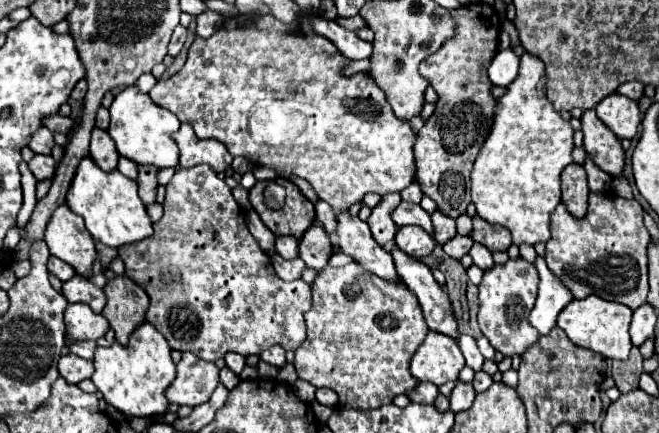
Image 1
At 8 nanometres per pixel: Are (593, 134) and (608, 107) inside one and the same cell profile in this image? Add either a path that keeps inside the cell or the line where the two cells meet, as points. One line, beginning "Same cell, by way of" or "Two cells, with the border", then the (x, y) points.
Two cells, with the border (595, 108), (600, 121), (621, 140)

